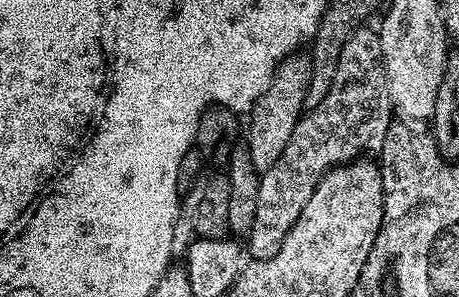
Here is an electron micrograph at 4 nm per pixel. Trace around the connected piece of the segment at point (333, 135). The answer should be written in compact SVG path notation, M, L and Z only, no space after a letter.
M361 27L353 31L342 47L334 83L318 107L307 110L294 127L286 151L274 167L260 174L258 207L255 208L253 229L246 238L246 253L253 261L265 261L278 255L282 239L298 223L302 207L310 203L310 195L318 183L337 165L346 165L361 155L379 154L386 131L394 120L392 100L388 94L386 71L382 59L382 43L375 28Z

